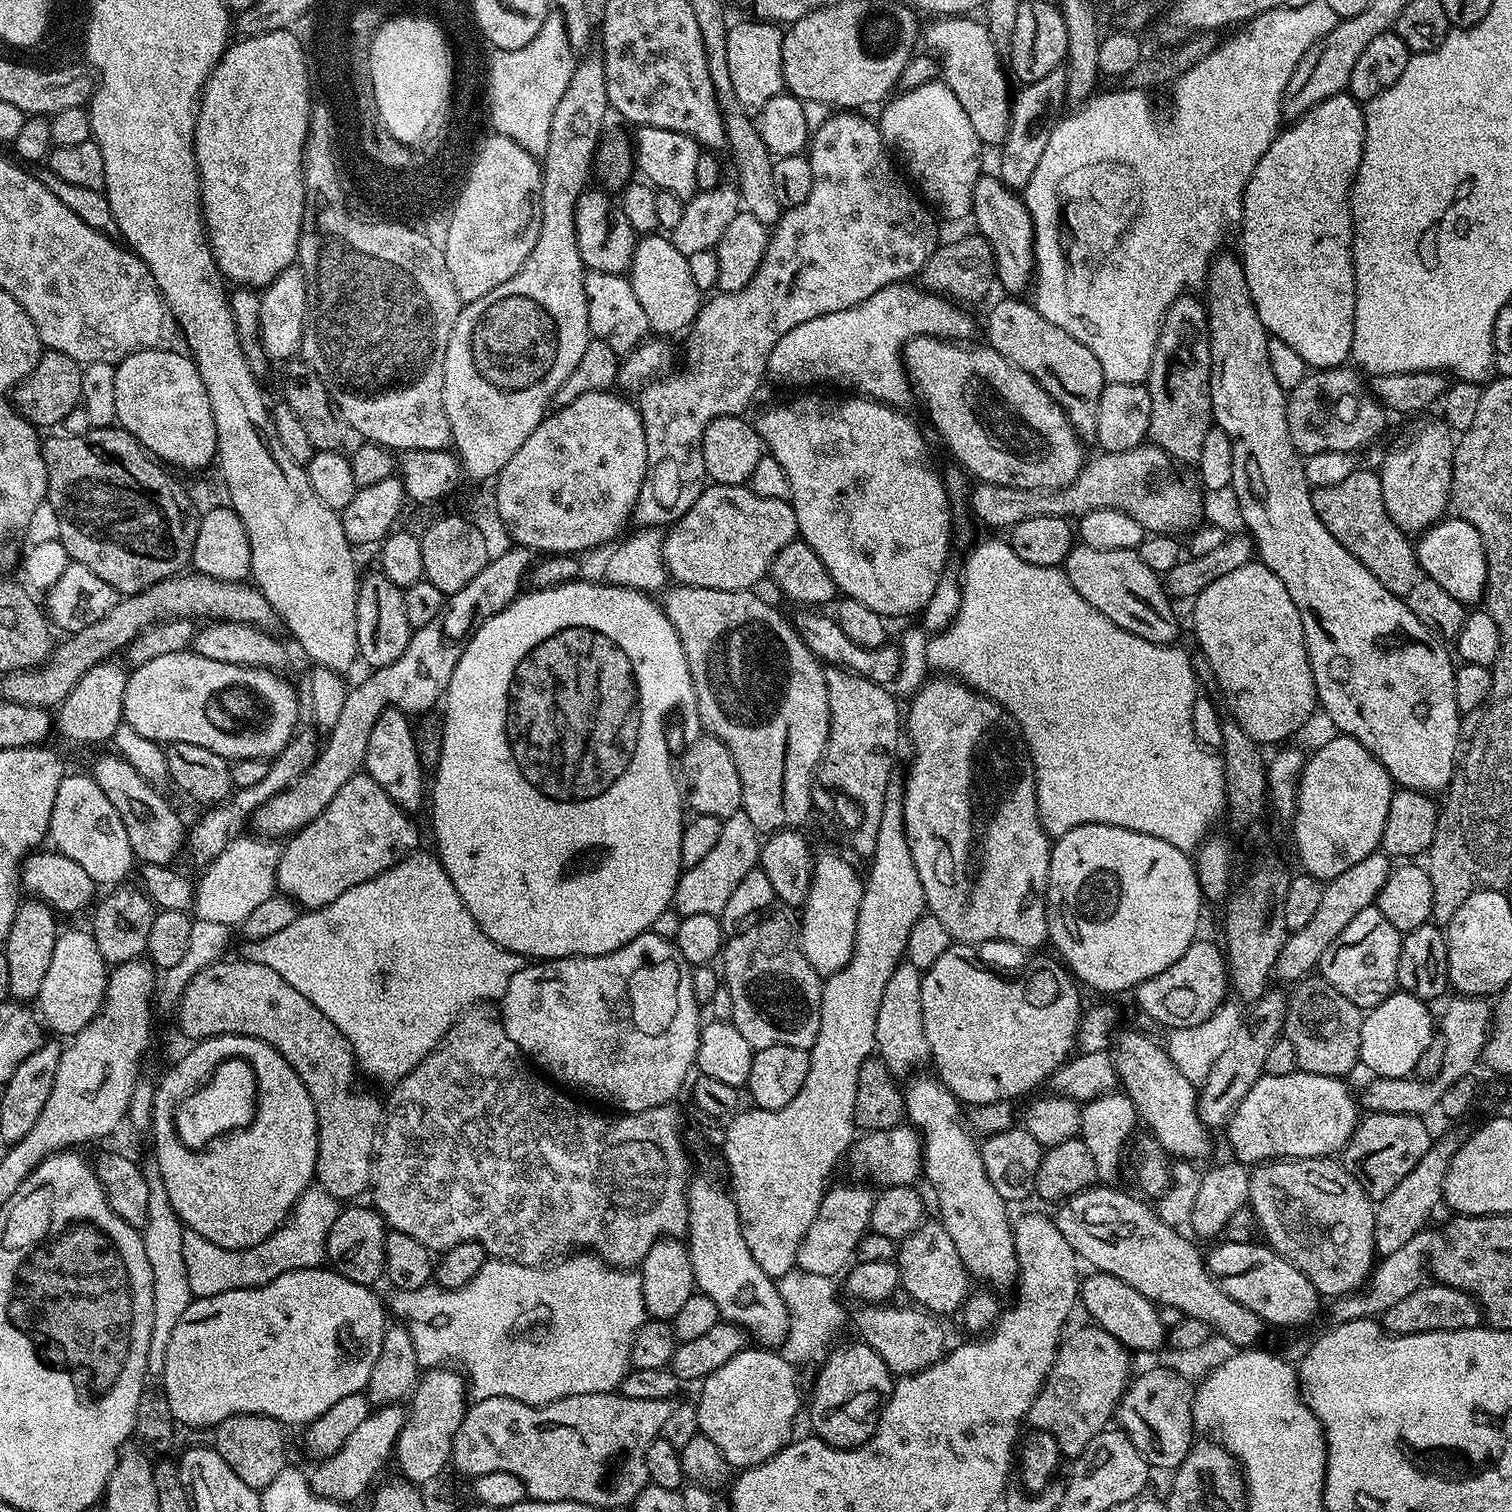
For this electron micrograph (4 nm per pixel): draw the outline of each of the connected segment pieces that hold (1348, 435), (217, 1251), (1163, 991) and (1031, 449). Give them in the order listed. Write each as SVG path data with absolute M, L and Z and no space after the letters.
M1352 366L1321 368L1309 371L1299 386L1287 393L1290 442L1294 442L1301 457L1320 456L1323 452L1352 452L1383 434L1389 413L1363 378Z
M313 1186L300 1195L281 1228L253 1248L223 1248L201 1236L186 1234L182 1238L182 1255L193 1297L257 1288L290 1270L321 1267L326 1260L330 1226L334 1226L341 1207L341 1201L335 1200L327 1190Z
M1203 938L1193 940L1186 954L1182 954L1174 966L1162 970L1162 974L1154 978L1146 978L1146 982L1137 984L1134 989L1137 1006L1165 1030L1197 1026L1204 1022L1225 1002L1229 992L1225 953L1219 943L1211 944Z
M916 336L904 345L904 366L915 395L928 411L928 420L952 451L957 465L977 481L1022 490L1065 488L1086 463L1085 445L1066 418L1062 406L1042 390L1026 370L1014 366L1002 354L987 346L967 348L964 342L942 340L938 336Z

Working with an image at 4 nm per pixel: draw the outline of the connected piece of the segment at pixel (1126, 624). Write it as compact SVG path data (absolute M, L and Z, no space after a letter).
M1076 542L1062 567L1070 578L1070 586L1074 586L1074 590L1078 590L1078 594L1082 594L1082 598L1094 606L1094 610L1102 610L1102 614L1106 614L1114 626L1122 626L1122 630L1138 638L1146 638L1146 642L1177 643L1180 624L1172 609L1173 597L1168 595L1161 573L1150 570L1150 566L1142 562L1137 549L1094 550L1094 546Z

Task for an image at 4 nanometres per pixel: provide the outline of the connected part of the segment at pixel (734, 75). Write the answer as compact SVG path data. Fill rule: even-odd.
M749 18L741 24L733 23L726 38L726 62L730 62L730 82L738 93L745 112L758 114L770 98L785 91L782 74L782 42L785 29L781 25Z

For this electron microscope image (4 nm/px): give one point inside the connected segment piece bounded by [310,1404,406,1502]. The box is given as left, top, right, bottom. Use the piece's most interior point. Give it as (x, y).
(345, 1476)

